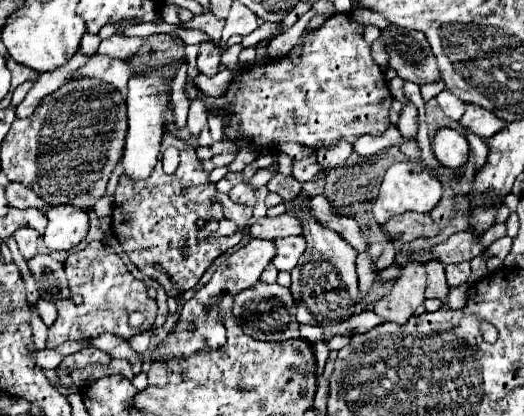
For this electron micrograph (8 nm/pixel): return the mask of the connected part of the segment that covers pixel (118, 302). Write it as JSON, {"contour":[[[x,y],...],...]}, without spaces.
{"contour":[[[90,242],[84,250],[72,250],[64,262],[64,270],[68,276],[68,288],[72,292],[72,298],[56,302],[58,318],[48,328],[46,348],[56,348],[68,340],[90,340],[104,332],[128,340],[136,334],[136,328],[130,328],[128,324],[132,312],[144,314],[146,320],[140,326],[142,330],[152,328],[158,310],[156,300],[146,296],[146,284],[142,280],[136,280],[134,274],[126,266],[122,266],[122,258],[114,252],[112,246],[104,242]]]}

